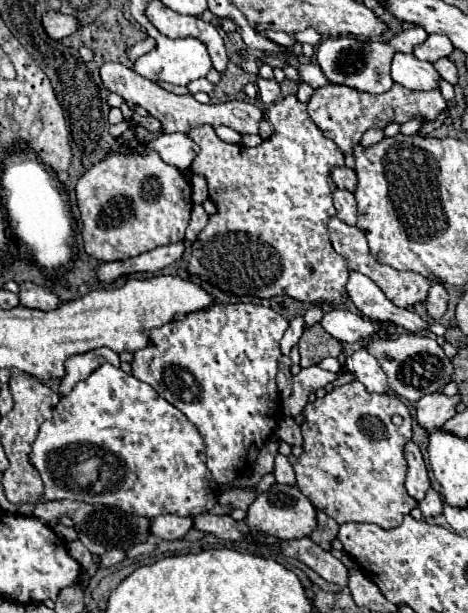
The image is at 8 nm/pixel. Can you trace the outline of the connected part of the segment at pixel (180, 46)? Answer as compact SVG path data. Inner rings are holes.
M159 34L157 38L157 48L149 54L143 54L141 58L137 58L135 62L135 72L141 74L147 80L163 80L163 82L171 82L171 84L187 84L191 80L203 78L209 74L211 66L211 58L207 52L207 46L199 40L199 38L167 38L163 34Z

